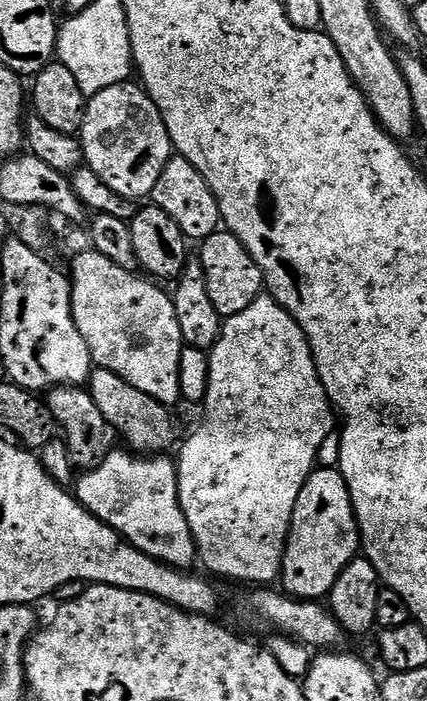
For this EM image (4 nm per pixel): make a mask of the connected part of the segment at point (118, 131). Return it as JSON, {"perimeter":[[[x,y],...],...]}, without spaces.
{"perimeter":[[[132,82],[110,86],[87,101],[84,125],[79,130],[78,139],[83,163],[94,170],[94,174],[98,174],[98,178],[102,178],[102,182],[106,182],[110,190],[114,190],[114,194],[125,196],[133,202],[140,202],[143,196],[144,199],[151,197],[154,185],[158,183],[158,174],[162,174],[166,162],[174,155],[172,139],[168,127],[164,125],[162,114],[143,87],[136,85],[135,88]]]}

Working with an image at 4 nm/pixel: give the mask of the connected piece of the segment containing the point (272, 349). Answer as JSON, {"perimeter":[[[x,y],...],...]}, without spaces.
{"perimeter":[[[261,294],[254,302],[250,302],[250,306],[246,306],[246,310],[242,310],[238,314],[227,317],[220,325],[220,337],[216,339],[216,344],[210,349],[210,355],[208,358],[208,389],[204,394],[202,401],[202,407],[204,407],[204,417],[200,420],[200,425],[192,432],[192,437],[184,444],[184,449],[181,450],[180,456],[178,455],[178,463],[176,465],[176,473],[178,474],[178,490],[180,491],[180,505],[182,510],[186,514],[186,522],[190,522],[190,530],[192,531],[192,537],[196,543],[196,550],[198,553],[199,563],[205,564],[209,568],[207,571],[211,573],[213,577],[225,576],[228,580],[241,580],[244,584],[252,584],[251,586],[268,586],[273,582],[271,580],[279,581],[282,576],[282,569],[284,566],[284,547],[288,545],[288,531],[292,525],[292,515],[294,514],[294,502],[298,502],[298,494],[302,494],[302,486],[308,481],[308,476],[317,467],[318,461],[316,459],[320,456],[320,447],[328,440],[328,435],[332,432],[332,416],[334,420],[334,409],[332,407],[332,401],[329,400],[326,390],[322,386],[320,381],[320,375],[316,369],[316,363],[312,357],[312,351],[310,350],[310,342],[306,338],[306,334],[302,330],[302,326],[298,324],[296,319],[283,307],[278,301],[275,295]]]}

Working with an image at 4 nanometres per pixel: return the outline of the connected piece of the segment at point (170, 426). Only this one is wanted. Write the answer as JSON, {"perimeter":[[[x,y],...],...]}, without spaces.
{"perimeter":[[[96,368],[88,378],[88,393],[94,398],[98,410],[102,410],[102,418],[110,422],[121,441],[124,440],[129,449],[140,454],[164,454],[176,440],[176,424],[172,421],[169,405],[150,398],[150,394],[142,394],[142,390],[130,386],[126,378],[118,378],[105,368]]]}

